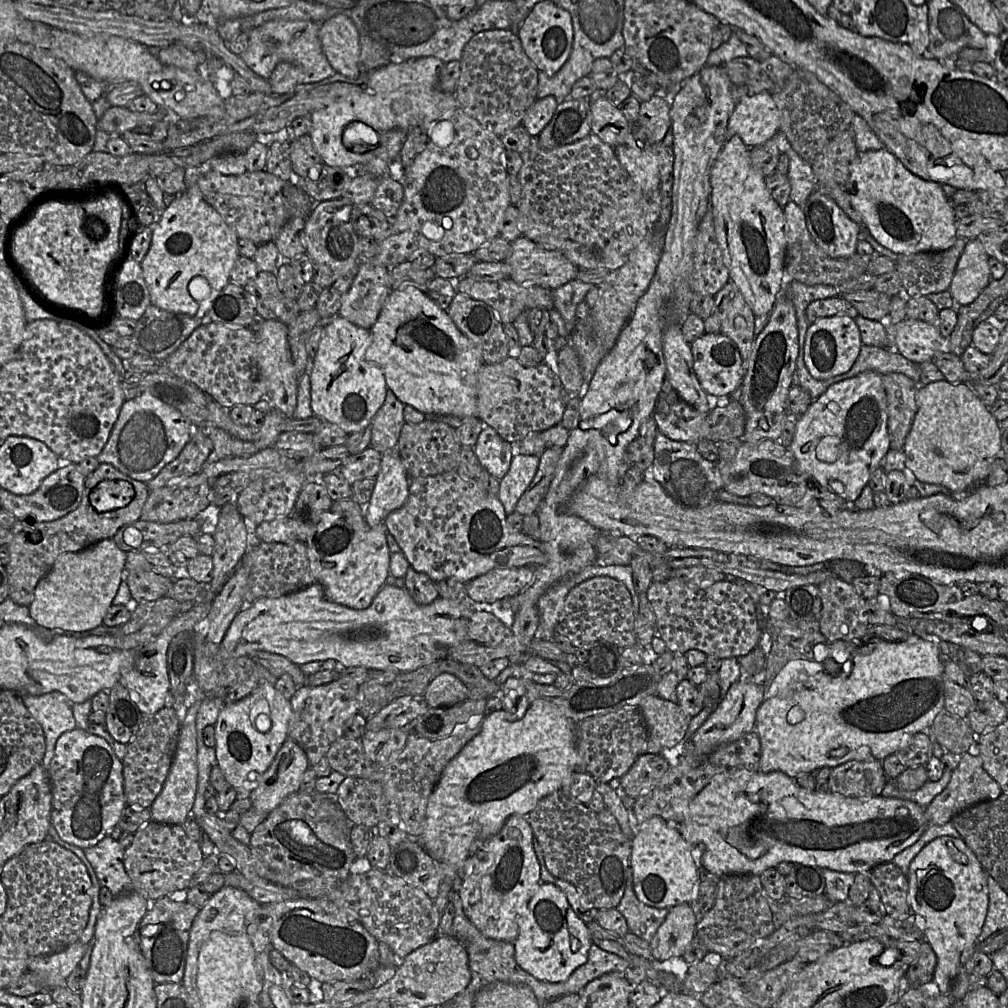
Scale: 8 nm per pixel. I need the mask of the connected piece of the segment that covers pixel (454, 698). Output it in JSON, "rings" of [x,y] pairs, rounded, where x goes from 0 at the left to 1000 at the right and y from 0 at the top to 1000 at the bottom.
{"rings":[[[438,668],[424,681],[421,691],[427,702],[453,699],[467,690],[466,684],[452,671]]]}

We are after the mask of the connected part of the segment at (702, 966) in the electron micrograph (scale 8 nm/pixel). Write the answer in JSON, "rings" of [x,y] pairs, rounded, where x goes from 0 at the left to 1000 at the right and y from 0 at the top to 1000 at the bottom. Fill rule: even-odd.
{"rings":[[[702,945],[697,952],[686,956],[677,975],[677,985],[692,989],[713,972],[711,959],[715,949]]]}

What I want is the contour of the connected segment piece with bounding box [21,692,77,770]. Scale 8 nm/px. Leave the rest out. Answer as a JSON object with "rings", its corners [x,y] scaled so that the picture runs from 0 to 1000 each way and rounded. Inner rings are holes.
{"rings":[[[60,687],[40,690],[22,689],[21,694],[43,723],[46,741],[42,761],[48,764],[59,731],[76,722],[72,698]]]}

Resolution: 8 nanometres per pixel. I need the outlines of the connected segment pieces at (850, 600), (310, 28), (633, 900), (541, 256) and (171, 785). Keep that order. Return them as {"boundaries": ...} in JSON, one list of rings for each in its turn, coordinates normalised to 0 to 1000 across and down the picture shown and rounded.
{"boundaries":[[[[822,571],[812,580],[815,595],[815,610],[813,615],[815,629],[822,636],[845,636],[856,633],[861,623],[862,605],[860,595],[852,591],[846,580],[830,571]]],[[[266,21],[248,31],[247,47],[238,57],[252,72],[264,79],[277,63],[286,62],[298,68],[298,83],[315,82],[333,72],[320,52],[316,29],[317,24],[309,21]]],[[[625,853],[620,884],[611,902],[621,912],[623,923],[643,936],[646,935],[664,904],[662,901],[650,901],[634,894],[629,884]]],[[[520,234],[507,241],[507,251],[501,260],[506,264],[505,276],[517,283],[533,283],[550,288],[572,276],[573,265],[560,252],[540,247]]],[[[205,689],[200,693],[194,694],[187,702],[183,710],[183,714],[179,720],[176,741],[169,765],[160,786],[149,801],[150,811],[154,815],[182,818],[186,811],[190,808],[196,772],[194,712],[204,691]]]]}

